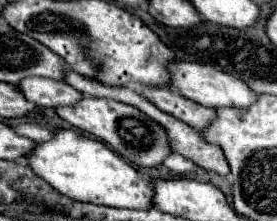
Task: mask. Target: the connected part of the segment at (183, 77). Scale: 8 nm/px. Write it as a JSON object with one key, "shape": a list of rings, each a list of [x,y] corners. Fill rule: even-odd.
{"shape":[[[177,62],[169,66],[169,72],[173,88],[177,88],[185,98],[207,108],[245,108],[259,98],[259,94],[253,94],[253,90],[249,90],[249,86],[241,78],[233,78],[231,74],[219,72],[213,66],[201,66],[195,62]]]}

